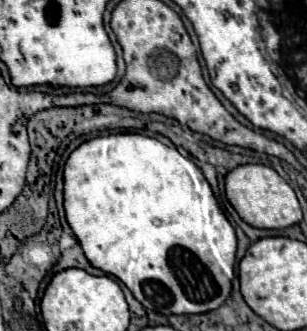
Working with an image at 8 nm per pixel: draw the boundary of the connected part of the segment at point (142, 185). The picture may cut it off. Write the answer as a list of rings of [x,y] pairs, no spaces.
[[[110,134],[78,146],[64,166],[66,220],[94,268],[120,278],[148,310],[202,314],[224,304],[232,290],[236,234],[222,214],[202,170],[174,146],[142,134]]]

